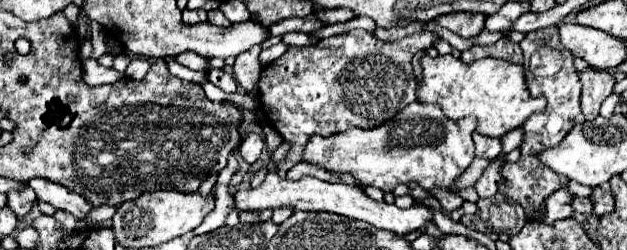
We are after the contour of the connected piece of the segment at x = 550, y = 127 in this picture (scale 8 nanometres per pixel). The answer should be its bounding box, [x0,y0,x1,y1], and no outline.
[520,26,584,148]

